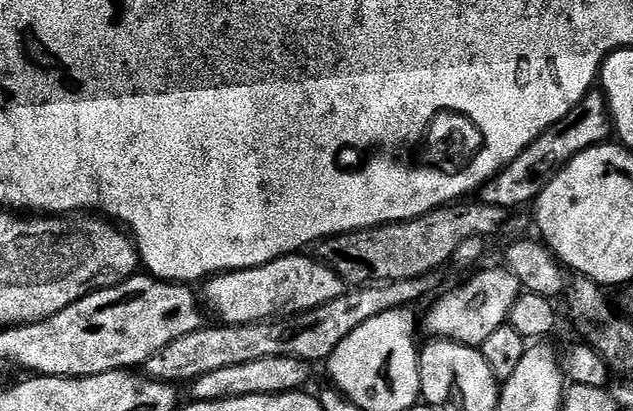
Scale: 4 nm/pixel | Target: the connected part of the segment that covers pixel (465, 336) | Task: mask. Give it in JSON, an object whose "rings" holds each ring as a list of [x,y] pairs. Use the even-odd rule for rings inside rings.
{"rings":[[[505,268],[499,270],[482,270],[474,274],[463,286],[450,290],[426,314],[426,330],[438,340],[459,342],[465,346],[480,348],[484,340],[501,326],[507,325],[510,309],[519,294],[522,285]]]}

